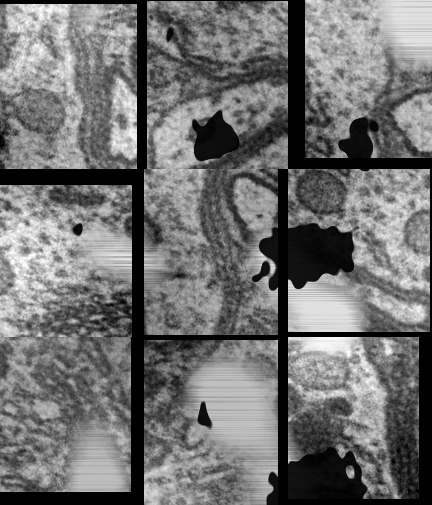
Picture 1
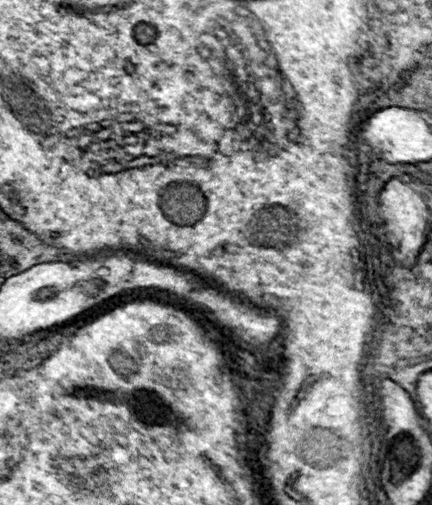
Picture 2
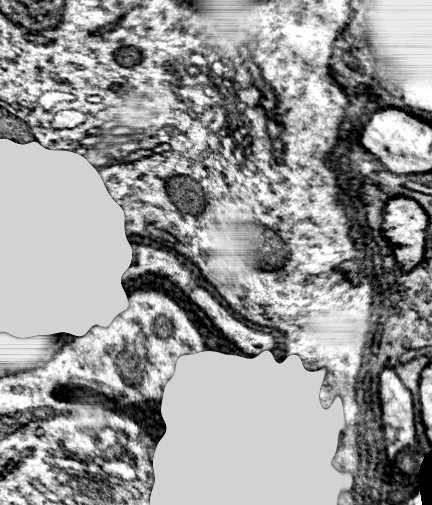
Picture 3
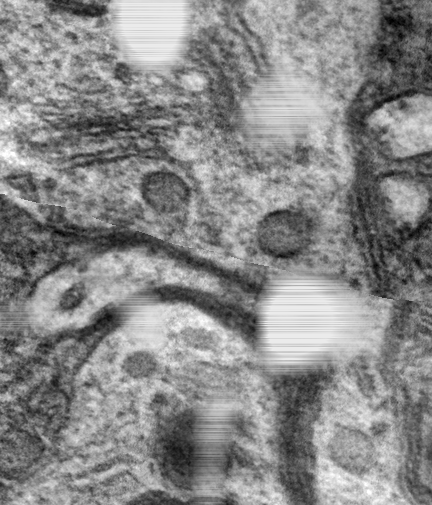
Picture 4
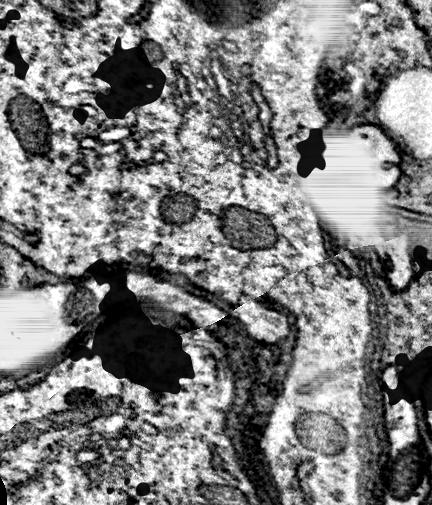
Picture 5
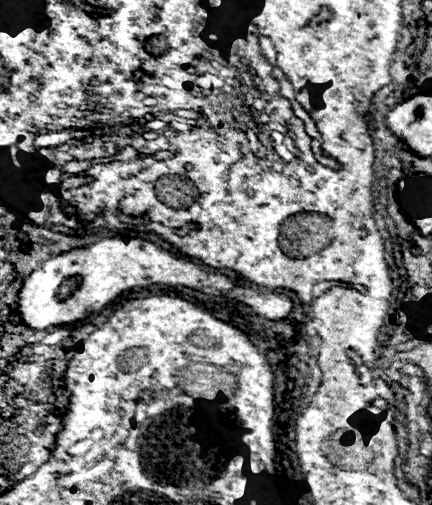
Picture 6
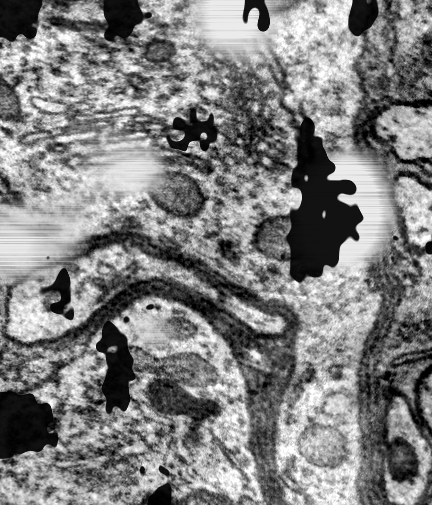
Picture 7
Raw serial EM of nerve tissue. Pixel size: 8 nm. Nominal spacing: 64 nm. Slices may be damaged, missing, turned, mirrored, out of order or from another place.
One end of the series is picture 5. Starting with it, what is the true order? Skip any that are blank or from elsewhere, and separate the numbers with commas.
5, 3, 2, 7, 1, 4, 6

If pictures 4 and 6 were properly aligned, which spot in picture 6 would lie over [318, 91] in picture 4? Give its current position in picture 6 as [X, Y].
[331, 94]

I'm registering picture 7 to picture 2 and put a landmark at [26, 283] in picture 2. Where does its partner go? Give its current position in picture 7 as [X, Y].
[31, 292]

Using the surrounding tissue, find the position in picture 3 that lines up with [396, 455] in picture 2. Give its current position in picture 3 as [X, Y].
[401, 471]

